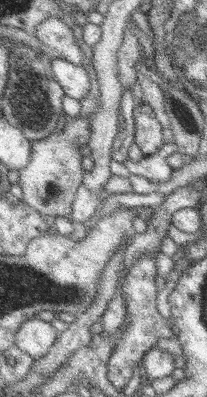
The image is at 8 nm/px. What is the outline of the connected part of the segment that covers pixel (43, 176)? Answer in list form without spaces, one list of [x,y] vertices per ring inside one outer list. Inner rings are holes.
[[[92,113],[87,116],[77,116],[75,121],[65,123],[62,129],[50,133],[46,139],[40,139],[32,143],[32,155],[28,165],[19,170],[19,186],[22,189],[22,203],[28,204],[30,207],[36,209],[44,219],[46,217],[69,217],[72,209],[72,202],[76,195],[78,186],[82,184],[84,179],[84,168],[82,167],[82,154],[80,148],[82,146],[88,146],[88,134],[90,134],[90,118]]]

